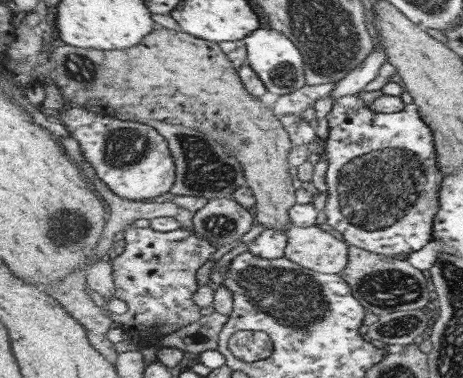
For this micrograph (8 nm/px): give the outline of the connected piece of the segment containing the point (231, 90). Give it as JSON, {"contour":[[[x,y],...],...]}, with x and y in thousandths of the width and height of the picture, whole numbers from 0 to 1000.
{"contour":[[[341,79],[285,130],[186,132],[138,119],[112,143],[121,225],[138,246],[145,278],[216,278],[233,310],[320,328],[320,315],[363,320],[454,354],[486,386],[495,413],[508,415],[529,455],[533,487],[553,516],[553,590],[570,606],[622,614],[631,603],[629,550],[639,545],[639,497],[626,460],[629,405],[635,392],[622,341],[594,288],[583,291],[562,259],[546,254],[527,225],[488,138],[467,111],[419,101],[402,85]]]}

